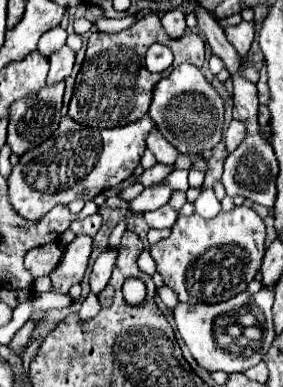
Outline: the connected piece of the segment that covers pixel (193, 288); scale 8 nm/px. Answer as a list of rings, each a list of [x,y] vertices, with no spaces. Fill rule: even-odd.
[[[234,207],[230,213],[220,213],[214,219],[204,219],[200,215],[178,217],[172,227],[170,237],[160,239],[156,245],[150,247],[152,257],[158,265],[158,273],[164,277],[164,283],[178,293],[180,303],[220,303],[230,299],[242,291],[246,291],[248,283],[254,279],[256,271],[262,265],[264,257],[264,221],[250,209],[250,207]]]

